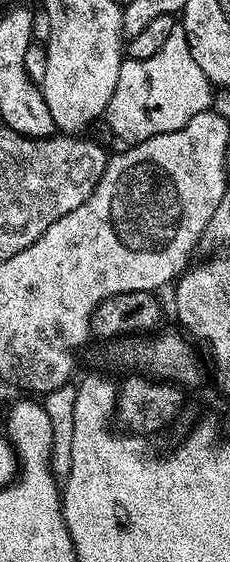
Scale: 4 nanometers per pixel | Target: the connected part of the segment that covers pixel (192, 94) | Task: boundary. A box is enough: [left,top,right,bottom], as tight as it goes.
[106,27,214,142]

